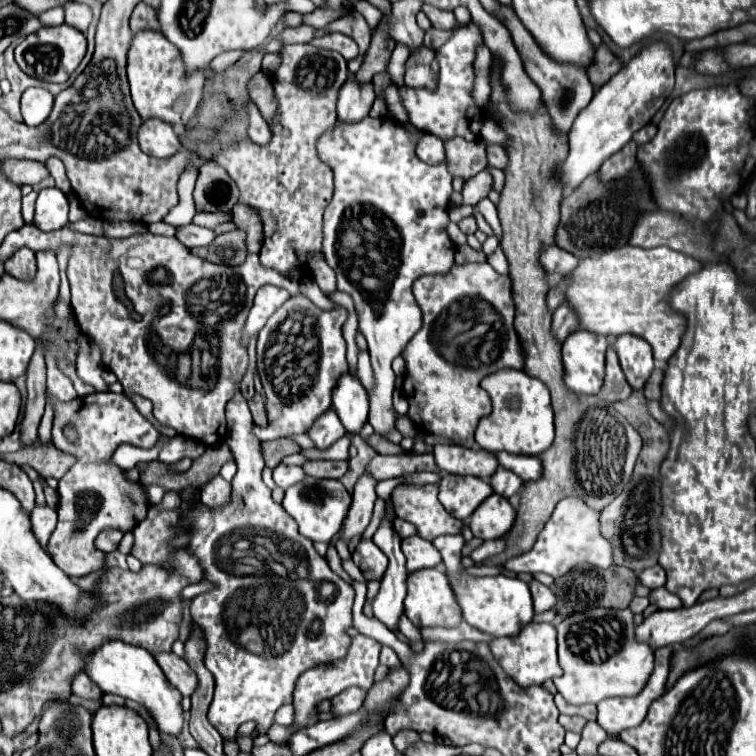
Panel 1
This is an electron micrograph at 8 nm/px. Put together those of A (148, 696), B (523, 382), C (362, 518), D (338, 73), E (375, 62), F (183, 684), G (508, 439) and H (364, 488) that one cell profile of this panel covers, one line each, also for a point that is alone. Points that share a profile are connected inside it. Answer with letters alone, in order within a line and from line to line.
A
B G
C H
D
E
F

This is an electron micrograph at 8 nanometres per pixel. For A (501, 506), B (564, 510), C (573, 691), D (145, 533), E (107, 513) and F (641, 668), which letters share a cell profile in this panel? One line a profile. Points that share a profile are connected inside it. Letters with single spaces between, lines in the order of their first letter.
A
B
C F
D
E

